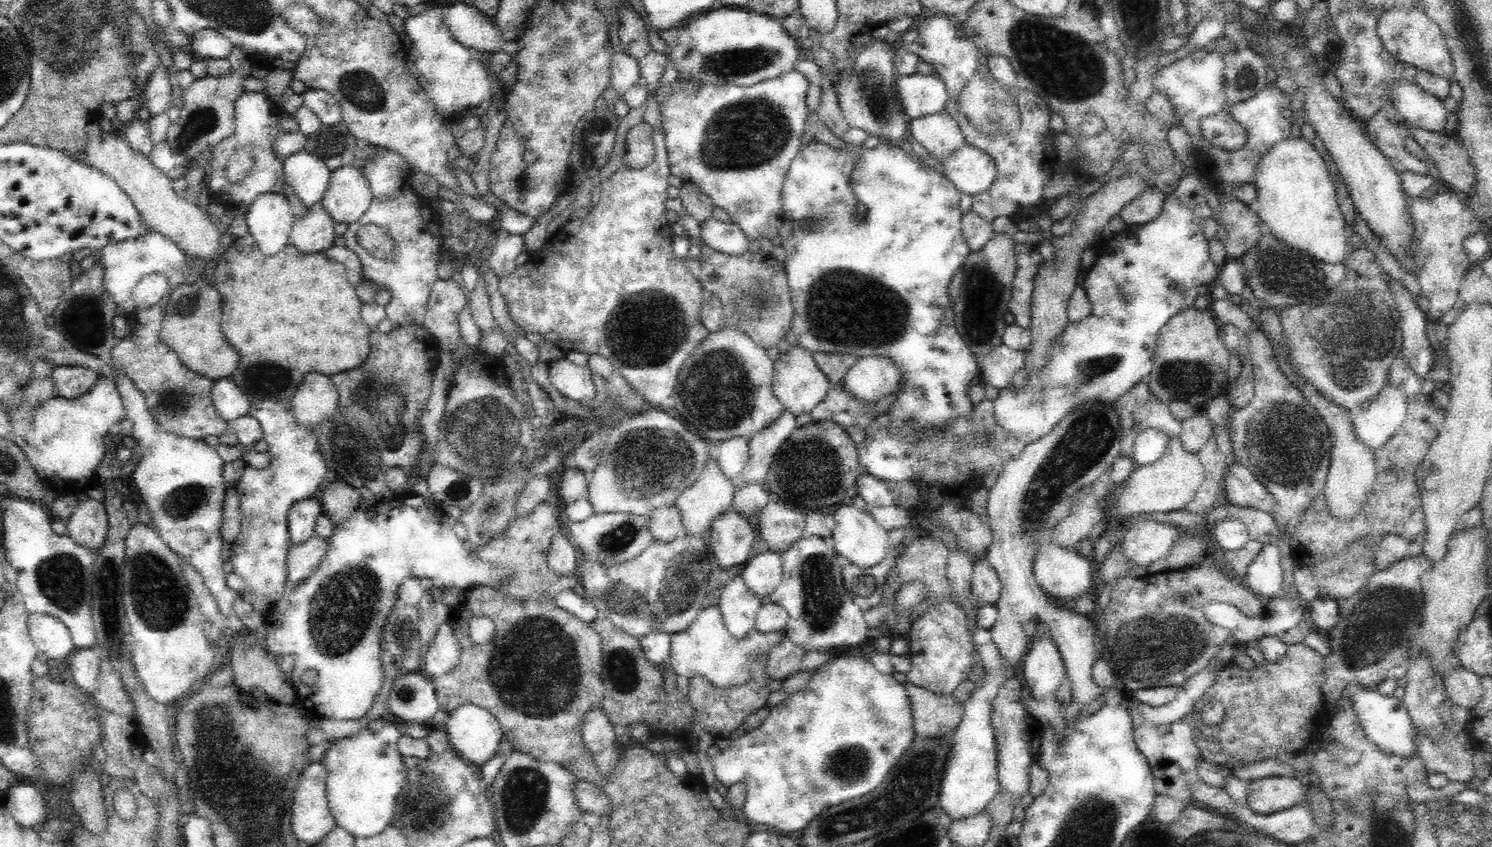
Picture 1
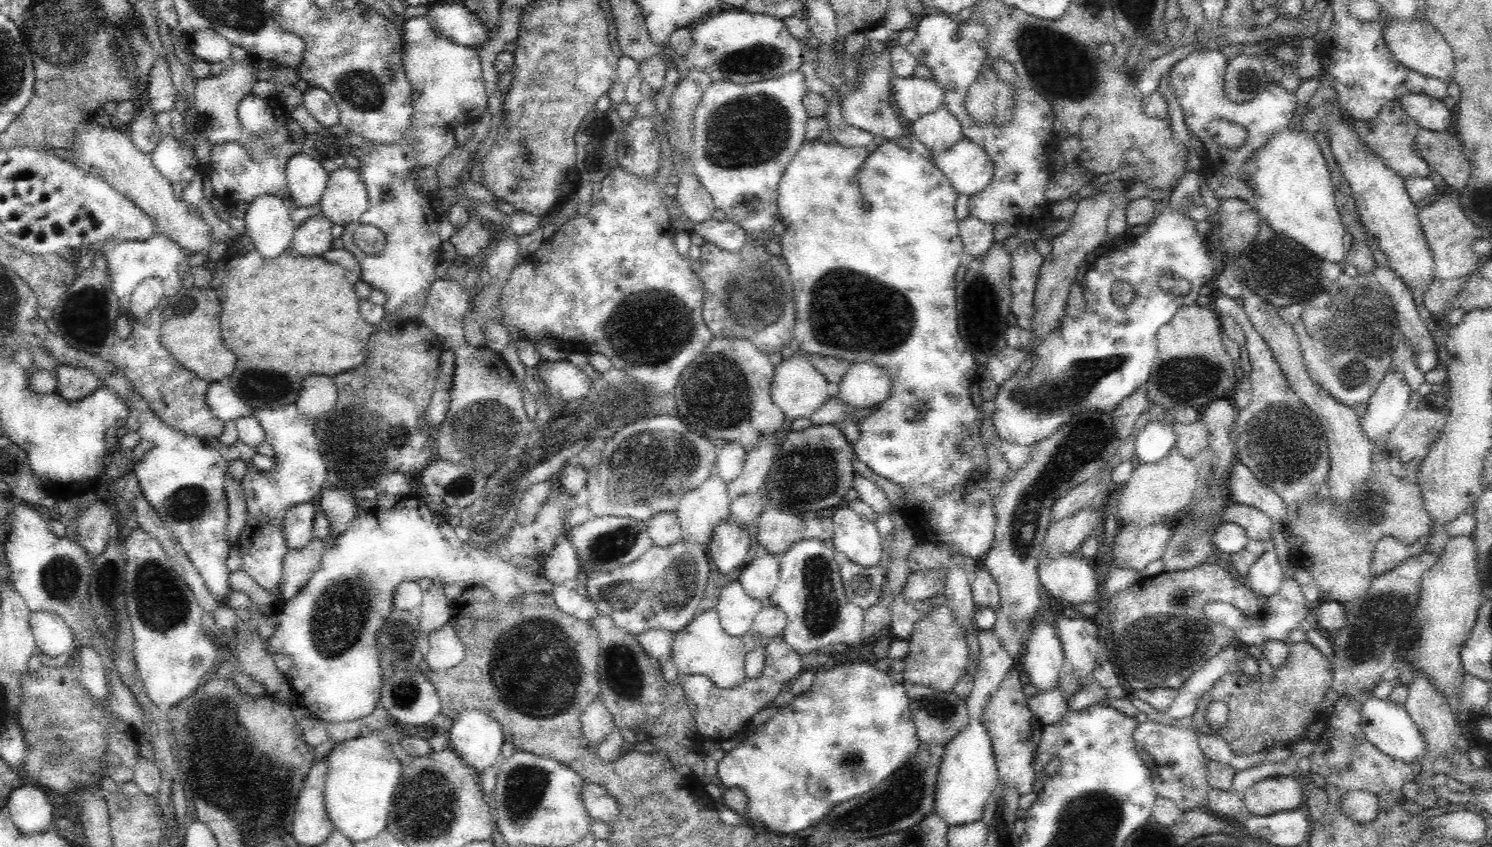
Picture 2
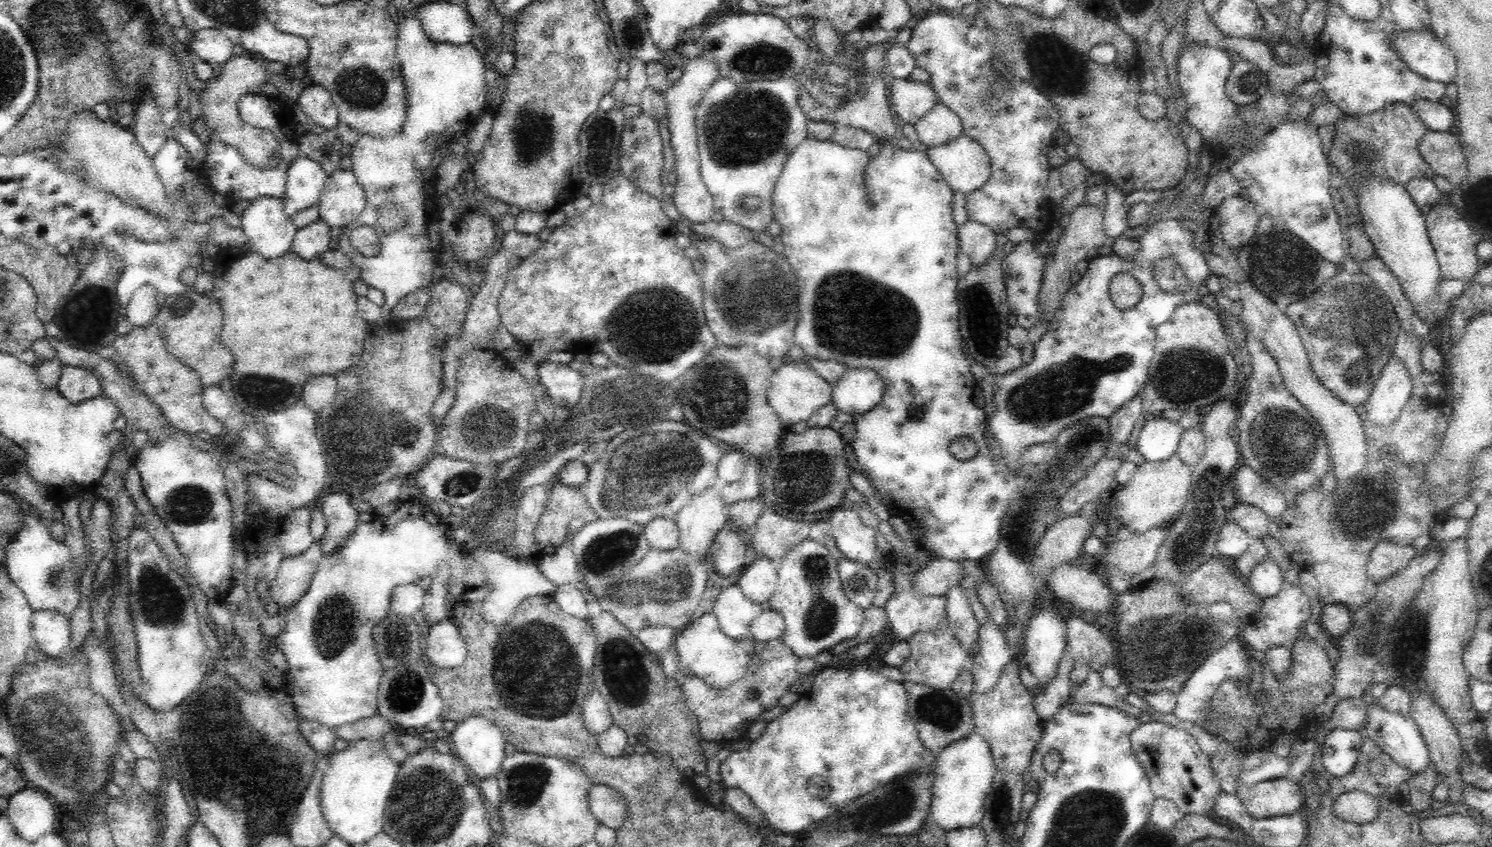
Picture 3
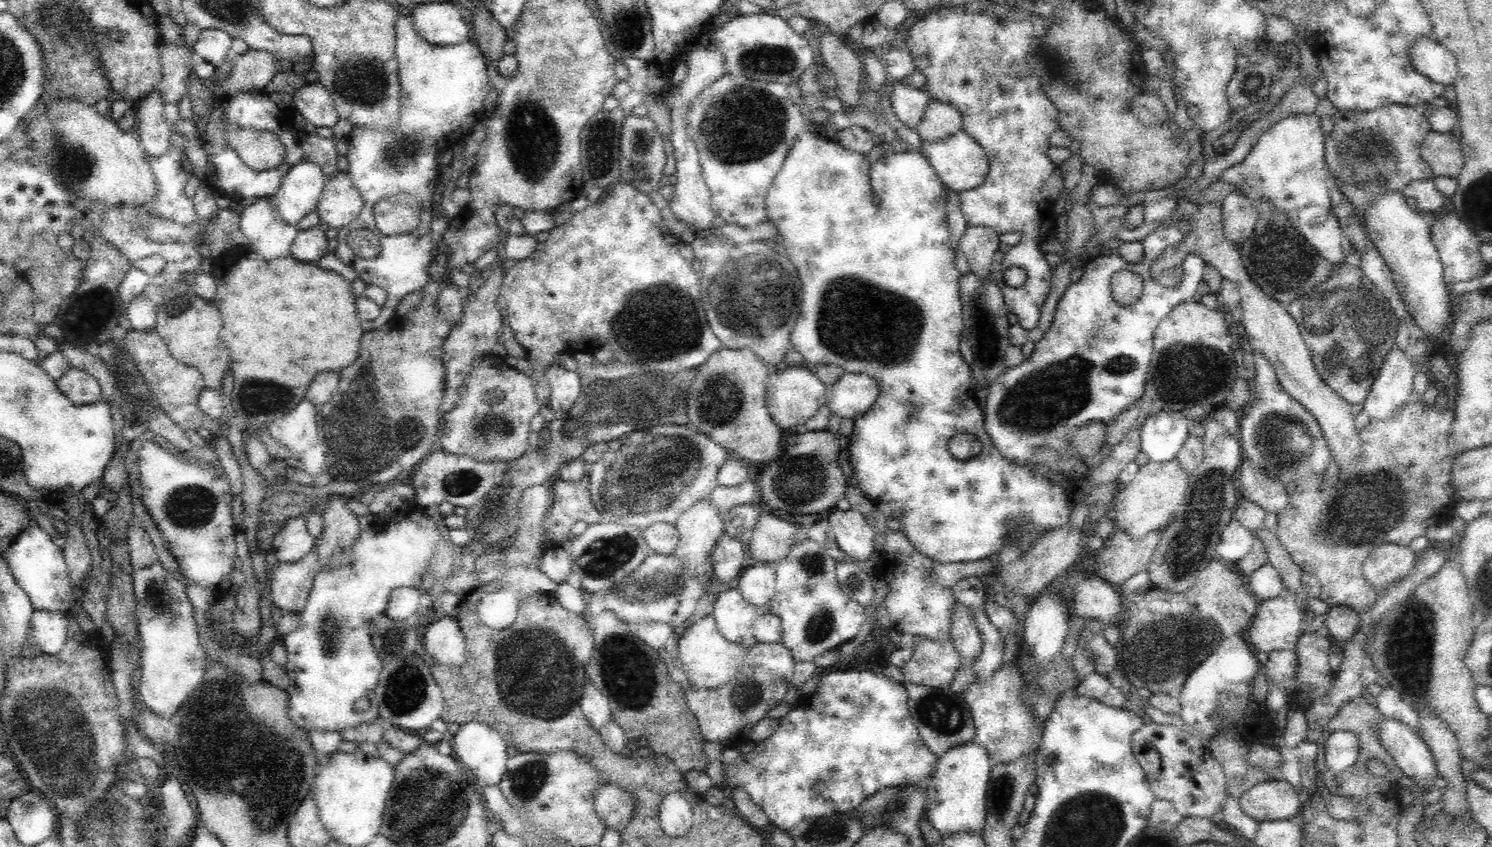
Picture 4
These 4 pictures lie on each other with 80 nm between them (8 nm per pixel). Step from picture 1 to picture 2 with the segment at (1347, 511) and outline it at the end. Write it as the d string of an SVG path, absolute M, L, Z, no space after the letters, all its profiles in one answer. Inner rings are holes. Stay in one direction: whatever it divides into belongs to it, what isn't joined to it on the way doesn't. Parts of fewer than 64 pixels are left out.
M1242 278L1243 309L1256 332L1262 335L1266 345L1270 347L1274 358L1279 364L1280 369L1288 385L1294 390L1296 395L1302 399L1303 403L1310 408L1318 417L1322 429L1329 445L1330 470L1329 480L1330 499L1334 505L1349 503L1355 492L1365 483L1366 478L1372 471L1372 450L1373 442L1366 437L1366 432L1362 427L1361 417L1356 414L1353 407L1338 402L1327 390L1318 386L1308 374L1305 365L1305 357L1301 351L1301 344L1292 325L1286 322L1280 315L1280 309L1266 302L1258 296Z

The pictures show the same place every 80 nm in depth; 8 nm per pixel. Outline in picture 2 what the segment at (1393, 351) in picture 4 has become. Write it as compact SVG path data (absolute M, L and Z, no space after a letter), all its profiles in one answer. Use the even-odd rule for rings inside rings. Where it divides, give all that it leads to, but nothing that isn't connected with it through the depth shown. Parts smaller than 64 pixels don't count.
M1390 366L1374 390L1367 411L1361 418L1362 427L1370 441L1376 441L1397 426L1408 408L1412 392L1406 380Z

